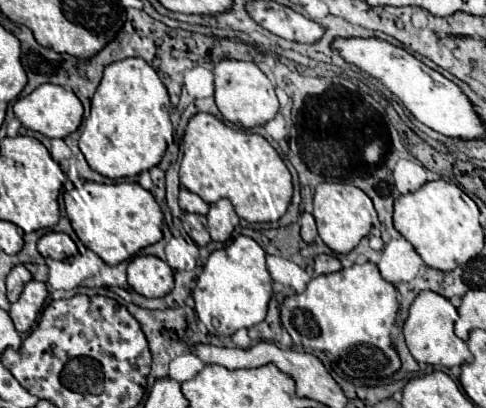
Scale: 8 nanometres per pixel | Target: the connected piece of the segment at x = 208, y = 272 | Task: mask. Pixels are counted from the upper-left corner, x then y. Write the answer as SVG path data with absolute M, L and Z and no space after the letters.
M237 236L231 244L211 252L193 290L195 312L209 334L231 336L239 328L251 328L265 320L273 280L265 266L265 250L249 236Z

